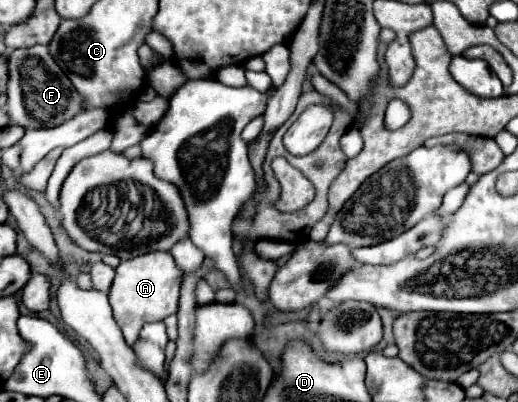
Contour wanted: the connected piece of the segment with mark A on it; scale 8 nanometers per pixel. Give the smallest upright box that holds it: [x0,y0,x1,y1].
[109,252,181,346]

